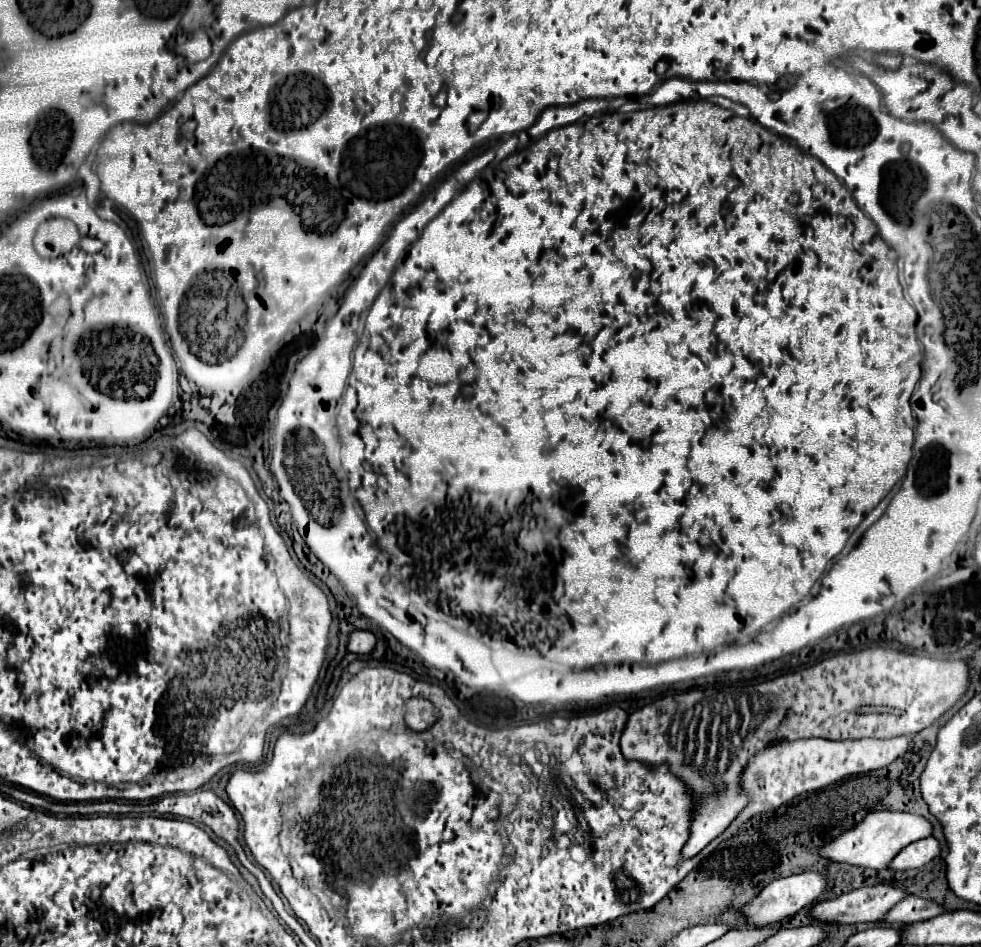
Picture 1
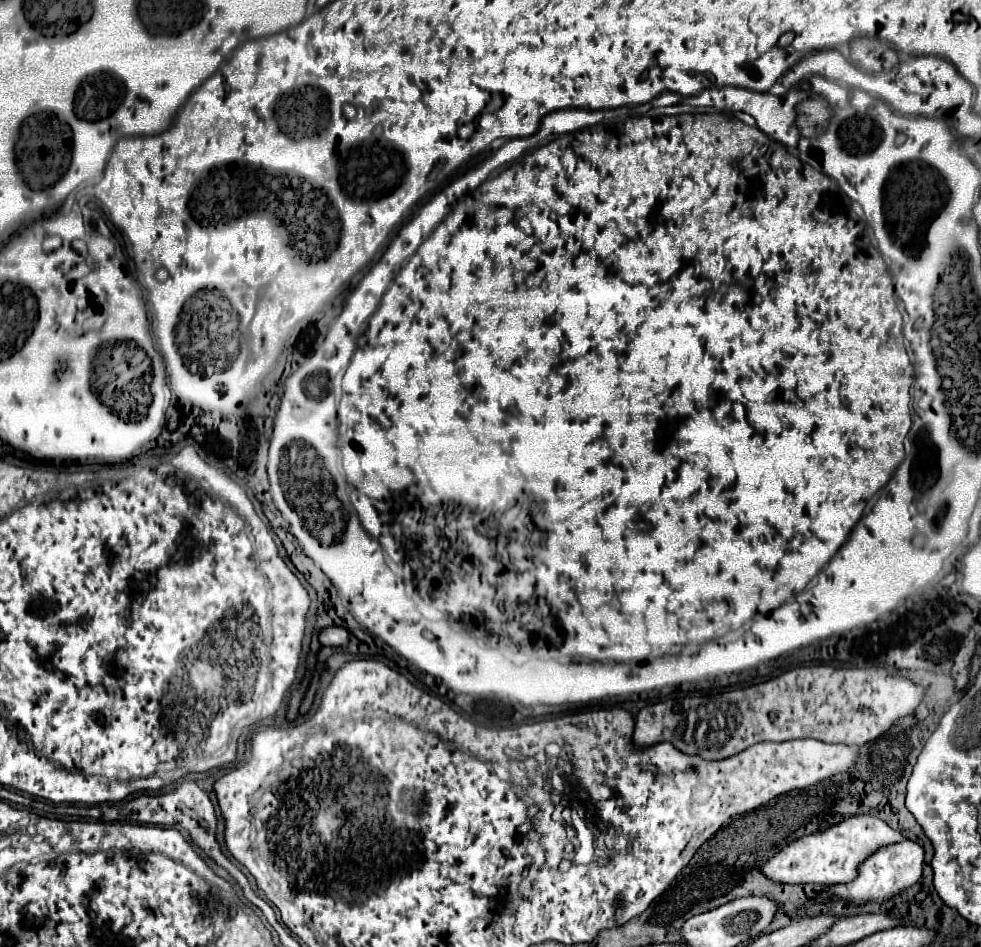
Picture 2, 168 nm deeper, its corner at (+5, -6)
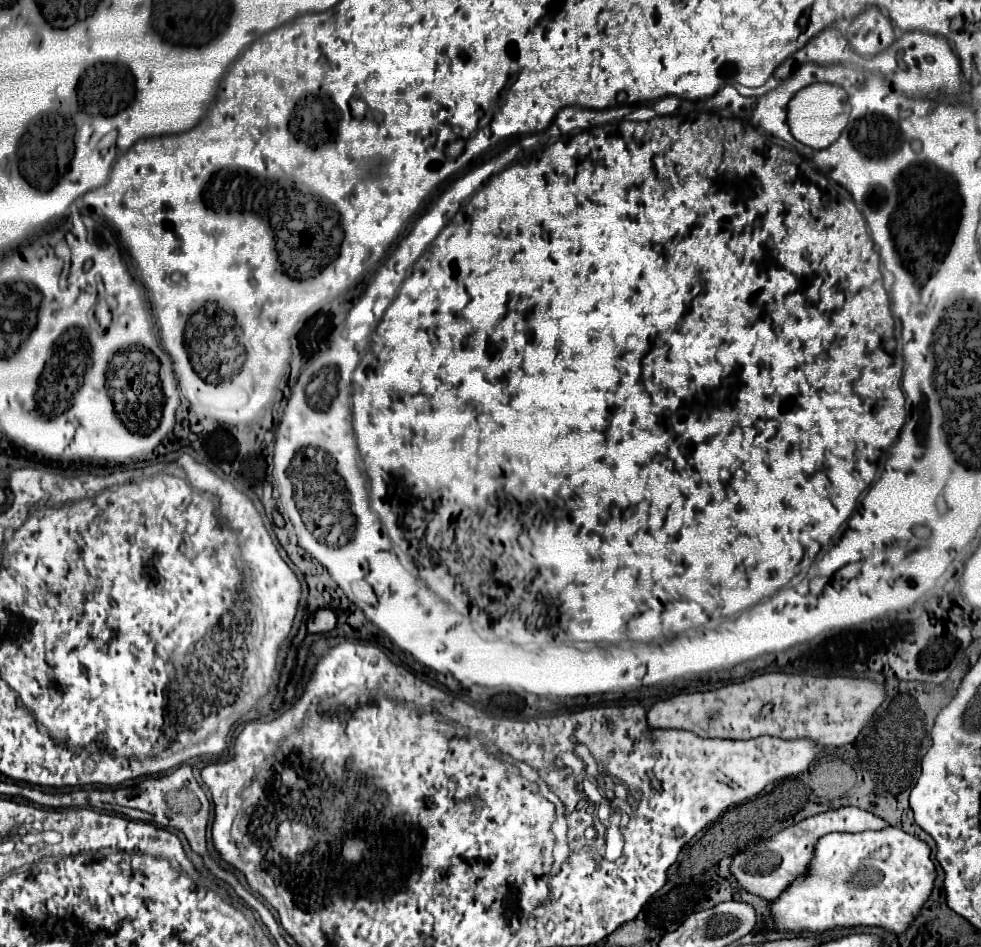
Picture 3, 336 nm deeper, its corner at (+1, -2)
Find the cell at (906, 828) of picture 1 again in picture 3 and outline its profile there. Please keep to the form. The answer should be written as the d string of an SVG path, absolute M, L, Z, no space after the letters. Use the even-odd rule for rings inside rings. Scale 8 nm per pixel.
M840 807L832 811L818 813L814 817L808 817L796 825L790 825L776 833L770 839L764 839L756 843L754 847L740 851L734 855L730 863L730 873L732 877L740 883L740 887L752 895L758 895L762 899L776 899L798 875L802 875L812 859L814 845L818 837L832 833L832 831L846 831L846 833L856 833L856 831L866 831L866 829L884 829L888 823L860 807Z

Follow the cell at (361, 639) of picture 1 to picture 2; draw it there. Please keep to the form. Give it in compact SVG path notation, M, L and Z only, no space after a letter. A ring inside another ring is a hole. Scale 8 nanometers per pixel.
M326 627L320 633L320 643L328 647L344 647L350 641L350 633L344 627Z

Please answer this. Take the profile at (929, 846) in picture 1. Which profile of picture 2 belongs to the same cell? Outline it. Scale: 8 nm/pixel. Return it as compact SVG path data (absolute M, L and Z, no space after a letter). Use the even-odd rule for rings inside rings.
M906 839L902 843L894 843L894 845L878 849L872 857L868 857L860 865L858 879L854 879L848 885L832 885L830 891L856 905L862 905L872 899L890 899L896 893L900 893L902 889L914 885L922 877L922 863L924 863L924 849L918 843Z

